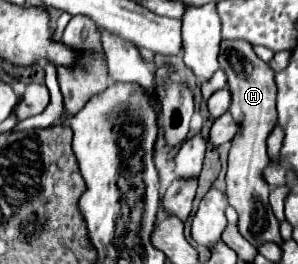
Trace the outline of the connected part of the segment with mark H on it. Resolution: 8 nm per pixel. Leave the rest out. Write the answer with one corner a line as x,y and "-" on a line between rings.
221,40
221,68
227,74
233,104
229,112
235,120
241,120
241,132
237,132
233,140
233,148
229,152
229,170
227,170
227,198
229,204
237,210
239,220
237,228
245,240
249,240
255,248
265,242
282,244
279,236
279,220
273,216
269,206
269,186
261,180
261,168
265,168
267,146
265,140
273,126
277,124
277,108
275,96
277,86
273,80
273,70
253,52
253,44
247,40

